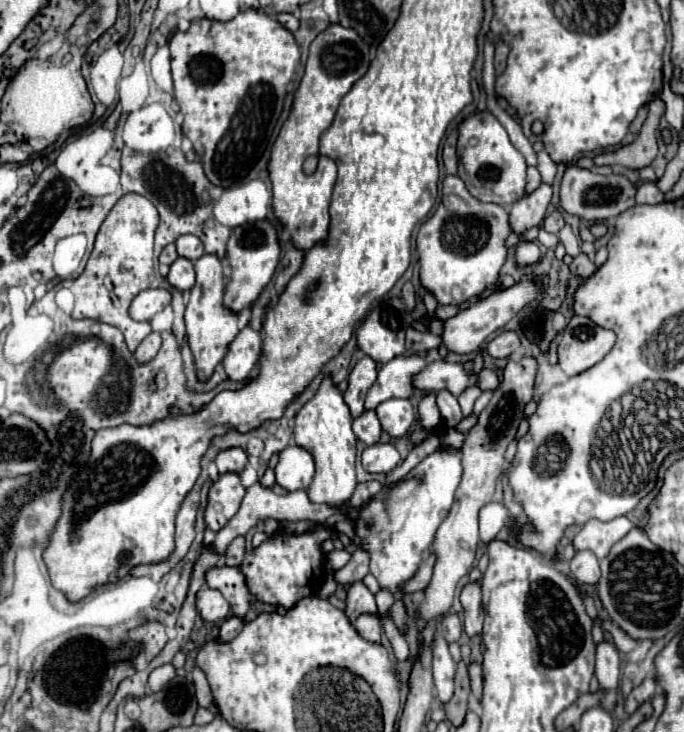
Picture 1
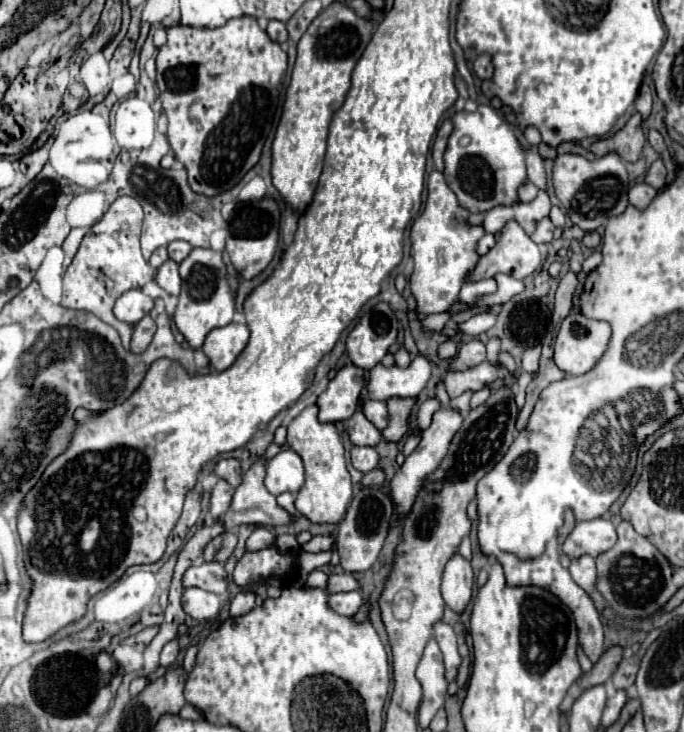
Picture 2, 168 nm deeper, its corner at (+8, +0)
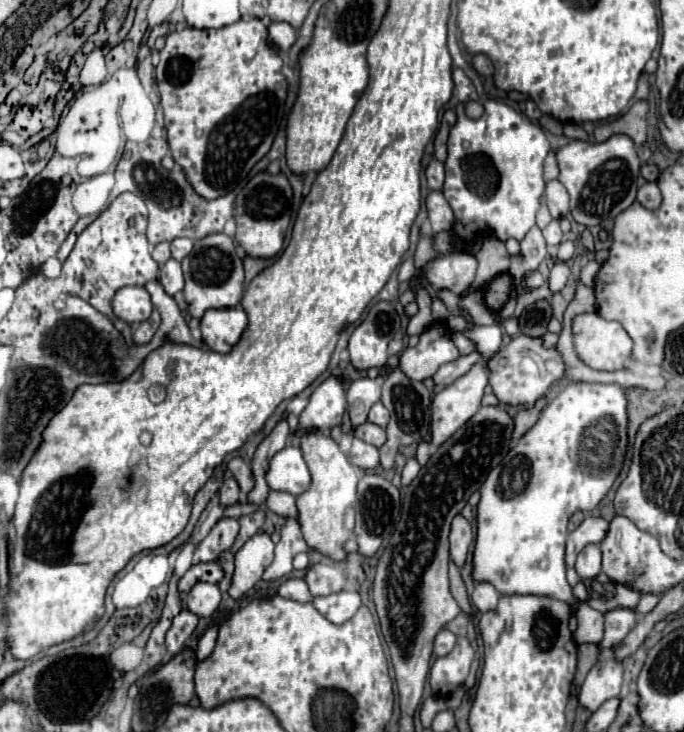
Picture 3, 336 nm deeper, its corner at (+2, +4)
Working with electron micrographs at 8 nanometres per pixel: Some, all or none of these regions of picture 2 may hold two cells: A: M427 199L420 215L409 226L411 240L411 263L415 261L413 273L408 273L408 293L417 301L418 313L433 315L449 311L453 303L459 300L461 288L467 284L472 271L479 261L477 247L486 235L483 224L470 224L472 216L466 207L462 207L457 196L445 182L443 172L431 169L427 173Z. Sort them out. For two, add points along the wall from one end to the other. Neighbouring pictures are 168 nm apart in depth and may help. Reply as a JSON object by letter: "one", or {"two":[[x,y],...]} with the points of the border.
{"A":"one"}

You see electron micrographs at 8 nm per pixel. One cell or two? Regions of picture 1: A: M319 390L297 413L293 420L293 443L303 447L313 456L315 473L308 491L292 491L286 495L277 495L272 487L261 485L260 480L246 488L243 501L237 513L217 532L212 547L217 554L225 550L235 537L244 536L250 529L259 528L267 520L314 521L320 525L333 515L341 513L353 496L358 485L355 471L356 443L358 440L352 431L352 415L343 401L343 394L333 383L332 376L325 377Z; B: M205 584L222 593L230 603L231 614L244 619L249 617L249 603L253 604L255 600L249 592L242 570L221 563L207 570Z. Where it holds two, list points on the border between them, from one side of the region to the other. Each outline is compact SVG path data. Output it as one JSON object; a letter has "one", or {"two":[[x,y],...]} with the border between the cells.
{"A":{"two":[[306,491],[308,498],[312,502],[324,503],[341,509]]},"B":"one"}

